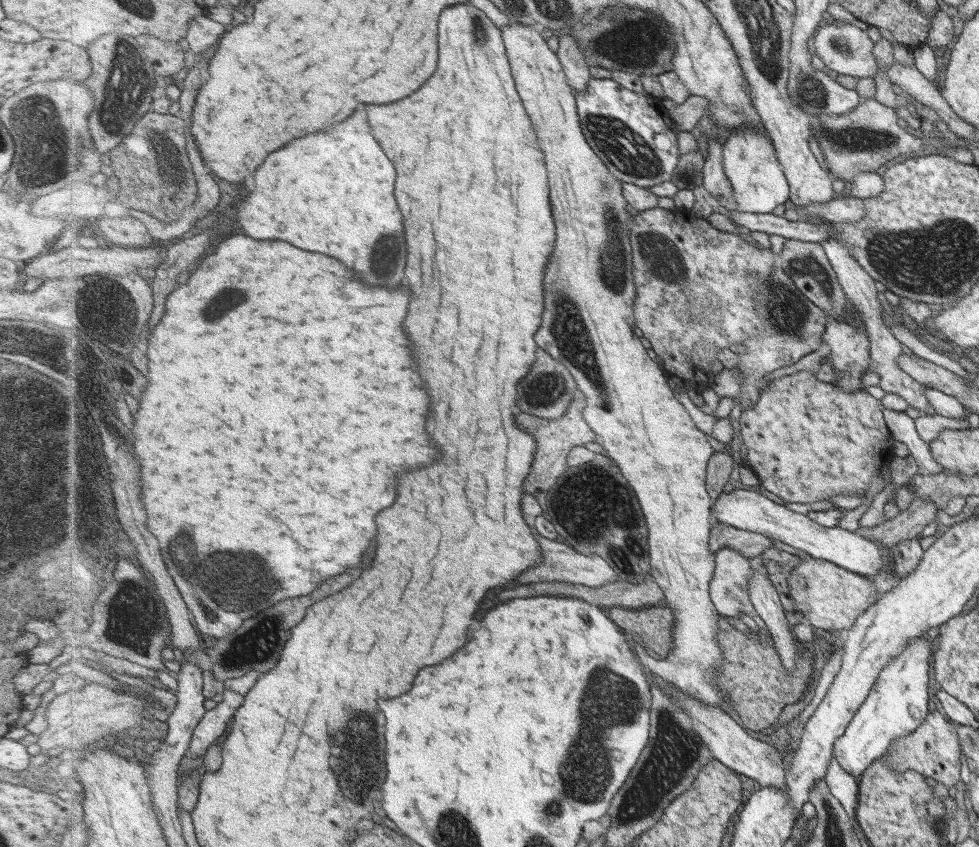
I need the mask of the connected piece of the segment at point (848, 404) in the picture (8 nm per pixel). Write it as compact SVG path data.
M797 371L791 375L781 377L780 379L773 379L766 389L763 389L758 401L752 404L750 407L741 410L739 422L739 430L741 433L742 444L745 445L747 450L746 460L747 466L752 470L758 479L759 484L768 490L769 492L778 496L781 500L791 503L799 502L799 504L815 504L815 502L823 502L828 500L828 496L837 496L842 494L843 496L858 496L858 494L864 494L866 490L871 490L871 482L875 482L875 475L879 474L883 468L887 471L888 463L893 457L891 438L891 431L887 426L883 413L885 408L879 399L871 397L865 390L858 390L853 392L847 392L836 387L832 383L824 383L820 381L813 372L807 373L806 371Z

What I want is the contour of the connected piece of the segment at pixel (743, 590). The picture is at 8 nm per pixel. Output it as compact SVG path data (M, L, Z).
M731 547L716 553L716 569L710 591L721 616L738 618L737 614L756 614L748 595L748 578L752 575L748 558Z

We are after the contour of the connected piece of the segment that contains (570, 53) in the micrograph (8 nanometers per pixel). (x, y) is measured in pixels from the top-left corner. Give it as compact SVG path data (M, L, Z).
M563 35L559 38L557 52L562 59L570 85L574 87L575 92L583 92L593 76L591 76L590 64L580 47L578 38L572 35Z

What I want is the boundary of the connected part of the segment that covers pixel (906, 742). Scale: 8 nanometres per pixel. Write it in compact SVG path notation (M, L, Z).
M936 710L926 715L921 725L906 737L900 737L893 742L893 745L878 760L883 761L887 766L896 771L913 769L922 774L930 782L940 782L947 788L954 786L959 780L960 747L956 725L949 723Z

